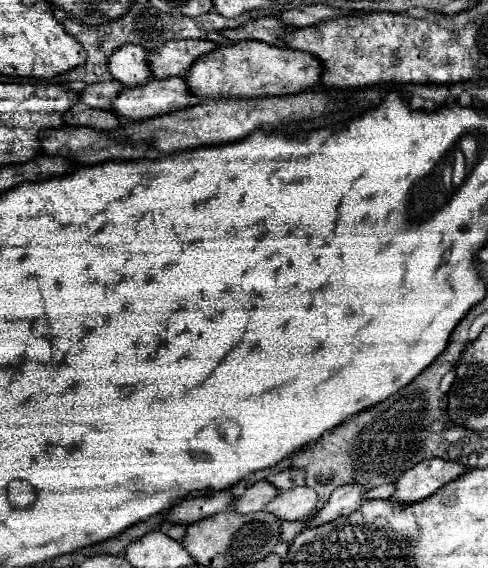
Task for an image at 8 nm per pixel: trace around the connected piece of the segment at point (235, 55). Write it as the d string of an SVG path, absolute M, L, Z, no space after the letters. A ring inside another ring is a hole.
M255 40L221 46L207 56L201 56L187 72L185 84L193 96L201 98L255 98L255 96L289 96L305 92L321 78L321 62L291 48L277 48Z

